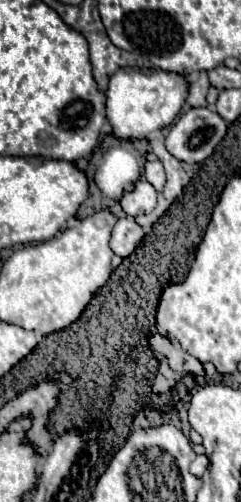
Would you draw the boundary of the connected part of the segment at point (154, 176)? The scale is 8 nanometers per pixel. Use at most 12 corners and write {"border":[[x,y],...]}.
{"border":[[160,161],[146,163],[146,179],[156,191],[166,183]]}

